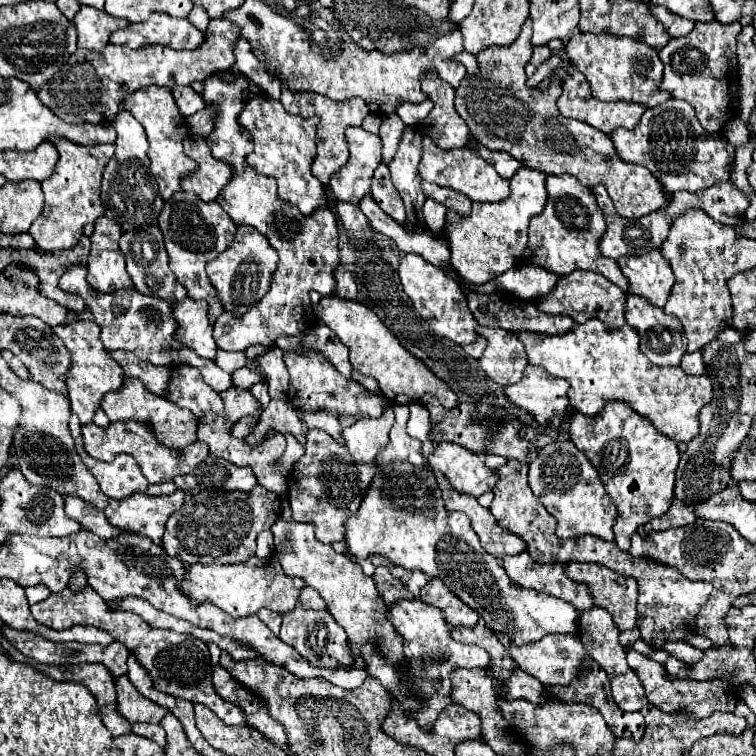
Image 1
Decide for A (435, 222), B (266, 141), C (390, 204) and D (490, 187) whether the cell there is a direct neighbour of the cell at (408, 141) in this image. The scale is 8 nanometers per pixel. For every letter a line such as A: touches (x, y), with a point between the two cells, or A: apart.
A: touches (423, 215)
B: apart
C: touches (398, 193)
D: touches (420, 158)

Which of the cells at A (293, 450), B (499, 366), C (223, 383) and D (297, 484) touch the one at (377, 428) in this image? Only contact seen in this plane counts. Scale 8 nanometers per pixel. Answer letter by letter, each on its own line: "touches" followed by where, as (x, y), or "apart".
A: apart
B: apart
C: apart
D: touches (356, 460)

